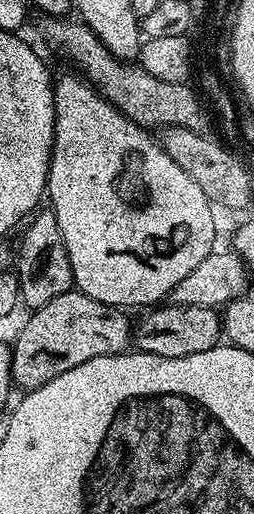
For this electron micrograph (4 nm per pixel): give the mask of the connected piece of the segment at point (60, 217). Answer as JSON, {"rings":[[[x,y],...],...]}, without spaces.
{"rings":[[[72,74],[56,76],[53,84],[55,133],[47,203],[49,199],[48,206],[55,213],[55,221],[59,221],[59,233],[63,233],[63,245],[67,245],[73,282],[76,290],[112,307],[152,308],[168,300],[171,289],[214,251],[214,204],[197,182],[171,161],[164,146],[158,140],[156,143],[146,128],[122,115],[80,74]]]}

